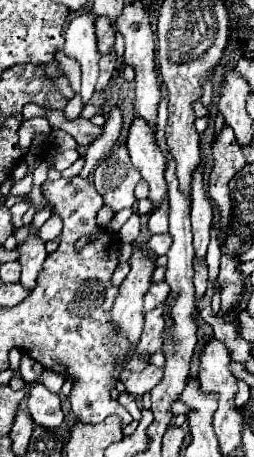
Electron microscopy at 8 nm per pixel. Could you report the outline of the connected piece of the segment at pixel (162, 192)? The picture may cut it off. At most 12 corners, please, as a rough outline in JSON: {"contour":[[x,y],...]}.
{"contour":[[132,119],[126,145],[158,209],[168,197],[166,157],[152,129]]}

